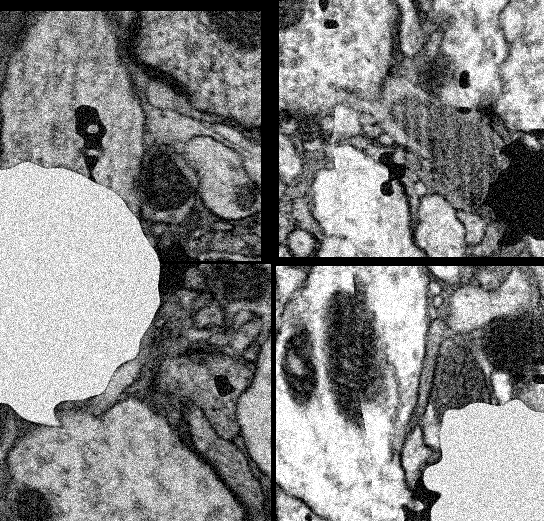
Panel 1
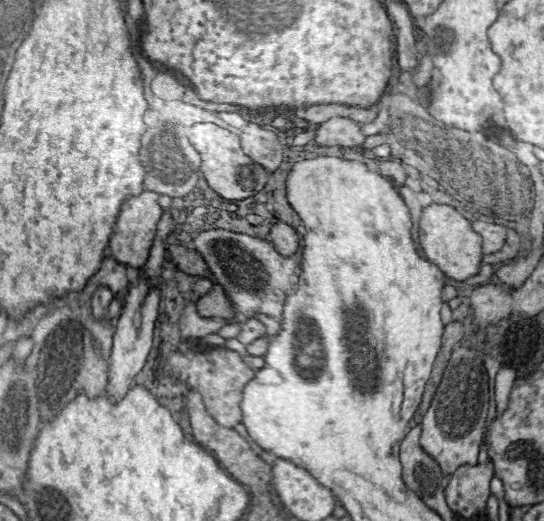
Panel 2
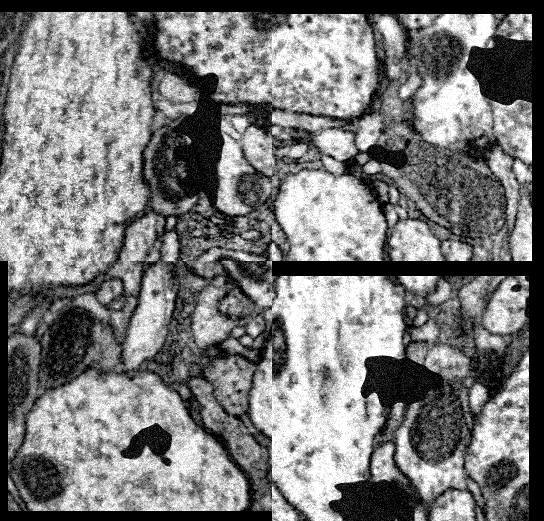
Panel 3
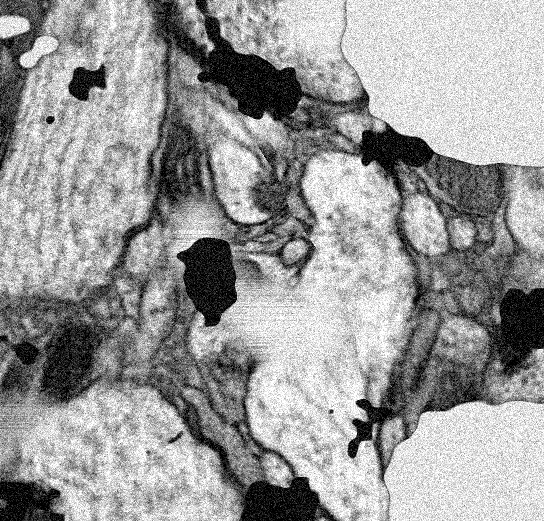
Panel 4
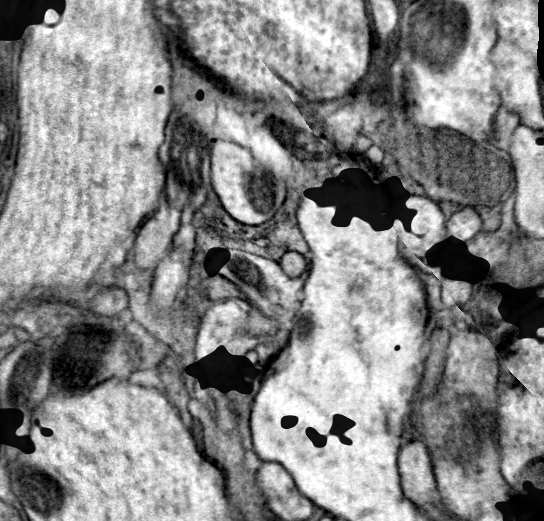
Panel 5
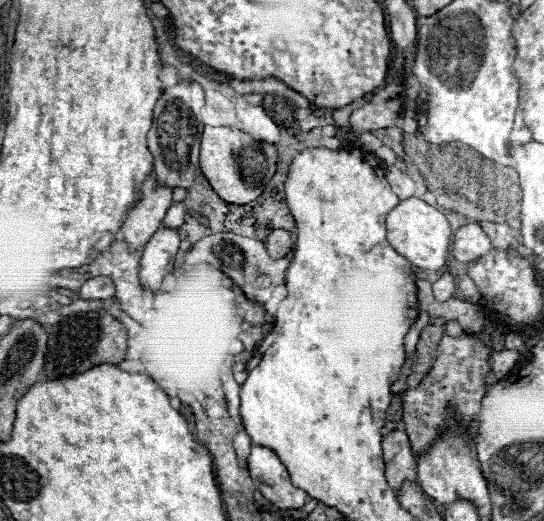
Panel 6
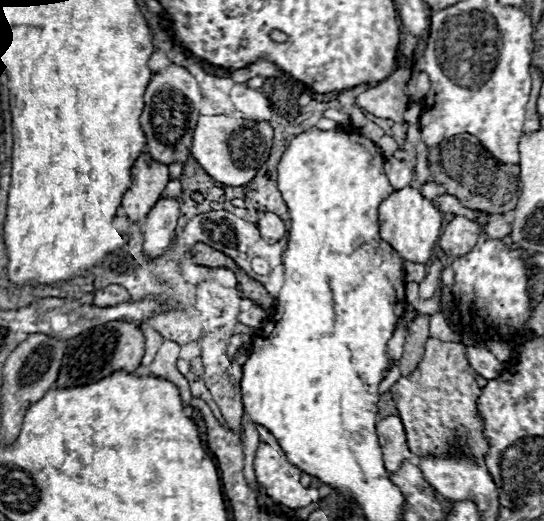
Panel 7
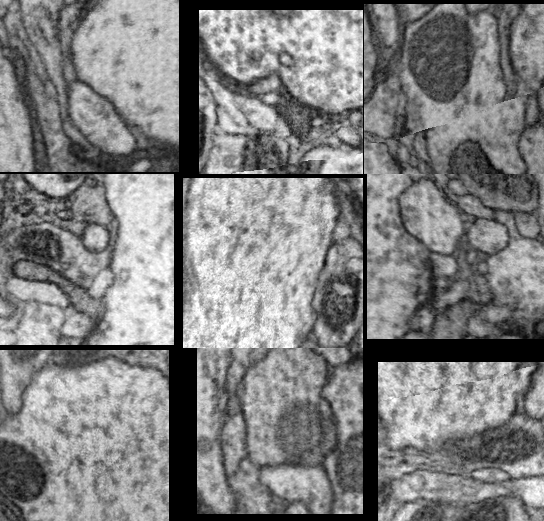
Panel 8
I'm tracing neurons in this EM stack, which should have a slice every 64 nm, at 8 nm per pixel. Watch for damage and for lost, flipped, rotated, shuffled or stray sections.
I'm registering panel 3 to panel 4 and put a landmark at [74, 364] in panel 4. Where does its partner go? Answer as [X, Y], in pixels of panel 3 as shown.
[77, 343]

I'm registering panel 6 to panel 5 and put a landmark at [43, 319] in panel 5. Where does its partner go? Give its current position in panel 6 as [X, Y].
[35, 307]

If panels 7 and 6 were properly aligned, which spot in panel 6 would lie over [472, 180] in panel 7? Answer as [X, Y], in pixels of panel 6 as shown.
[472, 188]

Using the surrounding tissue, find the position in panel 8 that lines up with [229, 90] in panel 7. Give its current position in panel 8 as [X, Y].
[243, 106]

